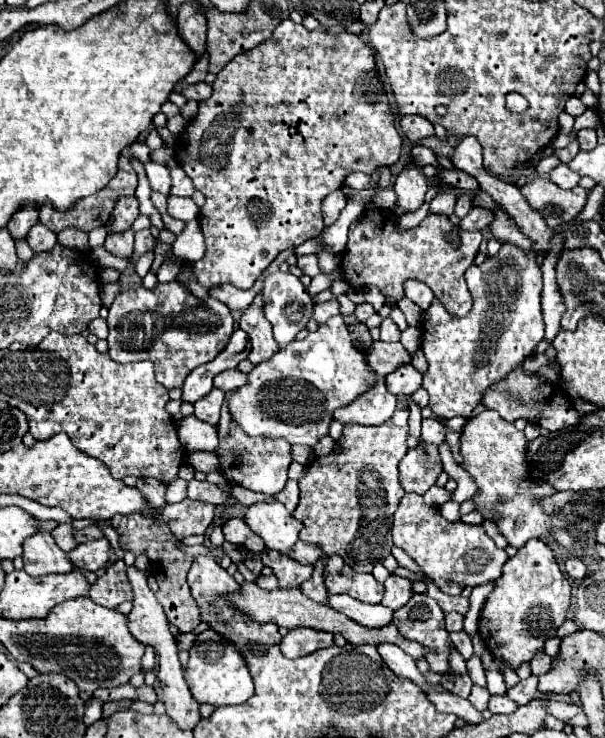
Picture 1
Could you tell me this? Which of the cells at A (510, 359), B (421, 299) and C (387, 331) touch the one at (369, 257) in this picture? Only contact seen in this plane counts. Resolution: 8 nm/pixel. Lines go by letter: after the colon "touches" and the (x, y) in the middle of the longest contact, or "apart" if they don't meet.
A: touches (468, 293)
B: touches (419, 280)
C: apart

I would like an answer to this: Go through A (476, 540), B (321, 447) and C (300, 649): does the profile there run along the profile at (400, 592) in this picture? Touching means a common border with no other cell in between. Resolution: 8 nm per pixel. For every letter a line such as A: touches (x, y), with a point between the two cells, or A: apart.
A: apart
B: apart
C: apart

